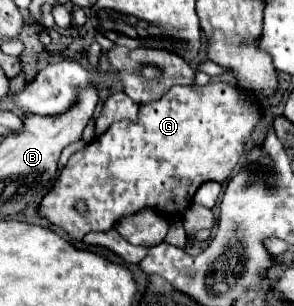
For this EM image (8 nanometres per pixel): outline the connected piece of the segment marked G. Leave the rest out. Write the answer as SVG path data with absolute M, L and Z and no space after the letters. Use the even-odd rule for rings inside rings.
M210 82L206 86L174 86L168 94L164 94L164 98L140 104L138 118L134 122L114 122L110 130L106 130L100 138L94 138L86 150L78 150L62 168L54 186L40 200L40 216L68 232L74 240L82 240L88 232L110 230L118 220L136 214L142 208L150 208L170 222L182 220L200 184L208 180L224 182L238 166L248 138L260 122L260 114L260 108L252 100L244 98L234 84ZM80 200L86 204L86 212L76 208Z

